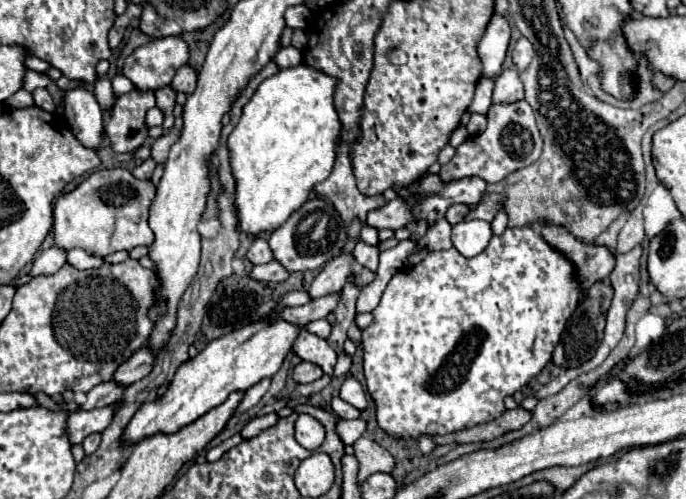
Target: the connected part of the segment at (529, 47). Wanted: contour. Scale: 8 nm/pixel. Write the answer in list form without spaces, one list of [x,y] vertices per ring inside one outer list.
[[[519,38],[519,42],[515,44],[513,48],[513,62],[519,70],[525,70],[529,64],[531,64],[531,58],[533,58],[535,50],[533,50],[533,44],[527,40],[527,38]]]

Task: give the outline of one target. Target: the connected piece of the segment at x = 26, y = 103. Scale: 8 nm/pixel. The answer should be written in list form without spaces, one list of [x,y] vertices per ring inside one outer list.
[[[23,88],[18,90],[6,102],[12,109],[27,108],[34,104],[32,94]]]

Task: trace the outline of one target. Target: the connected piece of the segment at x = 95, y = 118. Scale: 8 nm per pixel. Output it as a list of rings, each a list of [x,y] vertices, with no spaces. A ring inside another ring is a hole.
[[[83,88],[77,90],[67,90],[65,92],[65,120],[69,122],[71,132],[75,134],[75,138],[79,138],[79,142],[91,150],[99,150],[103,144],[103,110],[99,110],[99,104],[95,100],[95,96]]]

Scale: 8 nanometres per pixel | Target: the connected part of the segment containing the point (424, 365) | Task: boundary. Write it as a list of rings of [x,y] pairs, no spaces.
[[[531,226],[507,228],[501,236],[493,234],[489,240],[489,246],[475,258],[465,258],[455,248],[449,248],[449,250],[429,252],[427,258],[423,258],[419,264],[401,268],[387,284],[379,306],[371,312],[373,324],[361,332],[361,346],[365,352],[363,354],[365,382],[377,406],[379,428],[391,438],[405,438],[405,440],[415,438],[417,440],[427,434],[443,436],[443,434],[459,432],[471,426],[479,426],[483,422],[493,422],[507,410],[505,398],[513,396],[517,390],[527,386],[529,380],[535,378],[551,362],[551,354],[567,326],[567,320],[571,318],[571,314],[575,312],[575,308],[581,304],[583,298],[585,298],[585,290],[579,290],[579,280],[575,278],[575,266],[567,262],[565,254],[559,254],[559,250],[551,250],[551,246],[547,246],[547,242],[543,242],[543,238]]]

